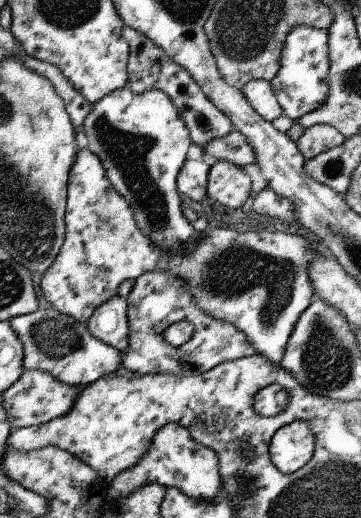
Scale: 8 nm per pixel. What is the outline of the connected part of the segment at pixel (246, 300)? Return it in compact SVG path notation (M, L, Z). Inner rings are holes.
M84 144L77 152L77 160L69 176L63 226L65 232L62 246L52 265L43 273L38 287L45 303L74 320L86 323L100 304L117 294L116 290L124 280L134 281L148 272L169 272L170 276L185 281L190 296L202 312L236 326L252 342L253 348L257 350L256 355L265 357L270 360L270 364L278 366L294 322L311 304L313 286L310 284L308 271L310 260L314 257L314 243L311 245L298 234L276 232L264 226L256 231L245 232L236 232L237 230L230 228L210 228L200 231L194 244L178 244L174 252L168 252L166 248L162 248L162 244L154 244L141 232L130 204L110 184L104 163L89 152Z

